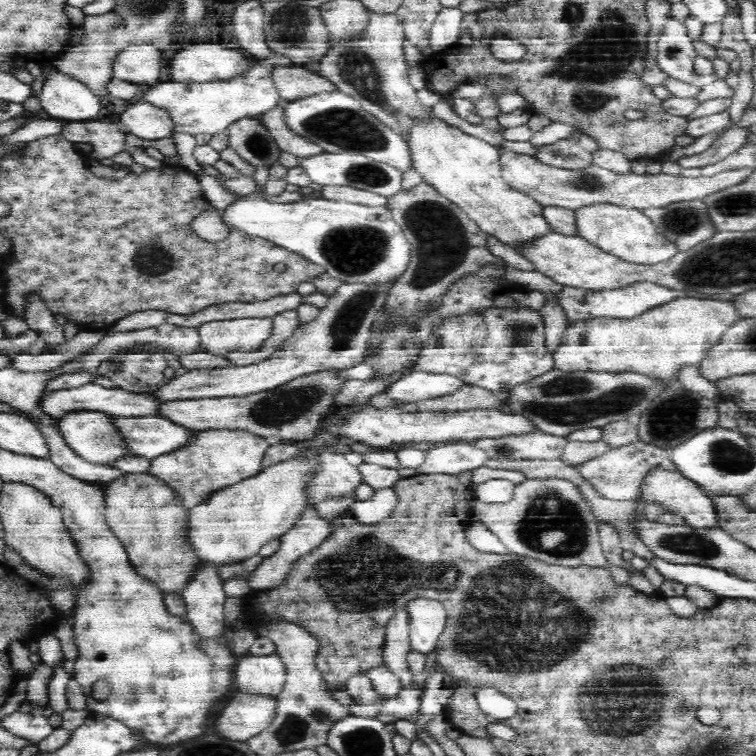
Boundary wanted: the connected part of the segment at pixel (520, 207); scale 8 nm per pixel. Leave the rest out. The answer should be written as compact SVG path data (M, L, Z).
M421 103L420 107L422 107L424 114L420 118L414 118L414 122L408 126L405 141L410 151L411 165L423 176L423 180L435 186L440 194L443 194L454 204L458 204L458 207L464 210L466 215L472 218L472 221L477 222L480 229L490 236L493 235L503 244L513 246L514 243L535 238L551 230L542 217L542 205L523 192L510 188L502 180L499 161L501 148L438 118L438 115L434 114L435 108Z

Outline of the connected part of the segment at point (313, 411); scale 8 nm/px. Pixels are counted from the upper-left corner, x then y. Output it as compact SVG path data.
M324 371L301 376L277 389L243 397L166 401L161 403L152 415L188 430L243 428L264 438L302 441L319 432L320 414L330 408L334 390L344 382L344 379L337 378L334 374L335 371Z

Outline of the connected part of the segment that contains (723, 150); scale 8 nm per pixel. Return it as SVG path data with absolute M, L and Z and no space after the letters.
M732 128L732 130L727 130L712 142L712 146L708 150L677 160L677 163L683 169L689 169L690 167L702 168L716 164L730 156L733 152L736 152L742 146L742 142L744 142L744 138L747 138L749 132L748 128Z

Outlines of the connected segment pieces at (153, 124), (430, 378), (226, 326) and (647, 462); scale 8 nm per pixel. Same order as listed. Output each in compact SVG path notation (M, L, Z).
M149 100L130 105L121 114L120 125L125 132L150 142L158 142L178 132L170 111Z
M412 370L398 379L387 393L378 393L368 404L371 403L372 406L394 406L394 400L416 402L418 400L433 399L457 393L462 387L478 386L453 374L425 373Z
M273 317L236 318L206 322L200 327L200 332L206 350L212 355L220 355L261 348L272 335L273 328Z
M638 440L632 444L611 450L609 453L603 454L602 456L584 460L584 462L578 462L578 464L572 464L572 466L576 467L578 472L584 476L584 479L590 481L600 494L612 500L636 501L638 499L639 485L643 480L644 472L646 472L648 468L656 466L656 464L663 459L666 460L669 456L670 452L668 450L665 451Z

